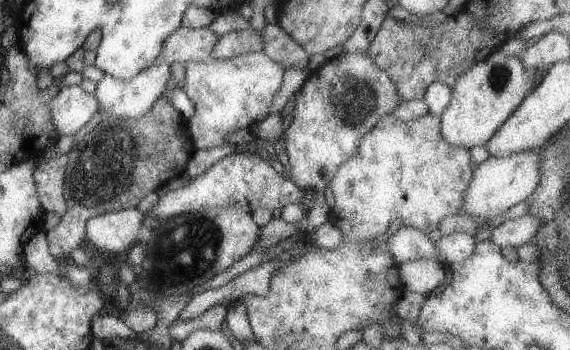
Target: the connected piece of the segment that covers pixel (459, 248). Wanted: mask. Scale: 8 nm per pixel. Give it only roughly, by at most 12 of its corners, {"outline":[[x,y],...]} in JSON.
{"outline":[[451,233],[434,242],[443,265],[465,260],[477,243],[467,233]]}

